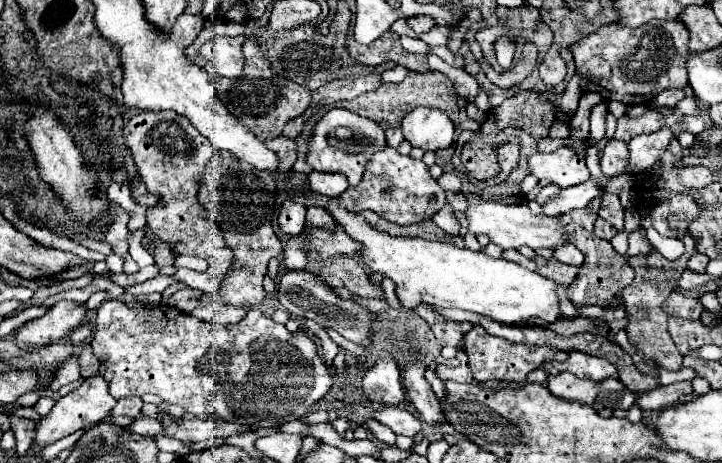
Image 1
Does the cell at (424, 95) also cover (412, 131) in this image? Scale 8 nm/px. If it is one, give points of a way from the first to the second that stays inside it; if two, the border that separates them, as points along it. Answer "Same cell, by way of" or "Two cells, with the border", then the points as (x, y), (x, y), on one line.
Two cells, with the border (400, 128), (405, 115), (420, 106), (444, 110), (453, 123)

